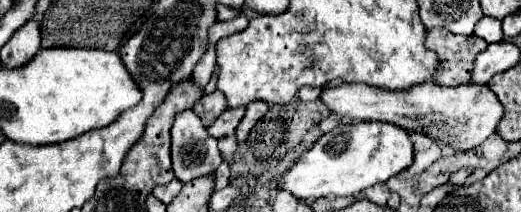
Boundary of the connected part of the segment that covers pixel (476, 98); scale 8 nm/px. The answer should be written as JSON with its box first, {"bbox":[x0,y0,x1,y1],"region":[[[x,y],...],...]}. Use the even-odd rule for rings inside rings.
{"bbox":[320,81,504,151],"region":[[[430,81],[416,85],[406,93],[398,93],[368,87],[362,83],[346,83],[342,87],[322,87],[320,101],[340,117],[350,117],[354,121],[384,121],[402,129],[424,131],[428,137],[444,141],[460,151],[478,147],[496,131],[500,117],[504,117],[504,105],[500,105],[500,99],[496,97],[496,93],[492,93],[492,89],[488,89],[488,85],[444,87]],[[406,117],[412,121],[404,121]]]}

